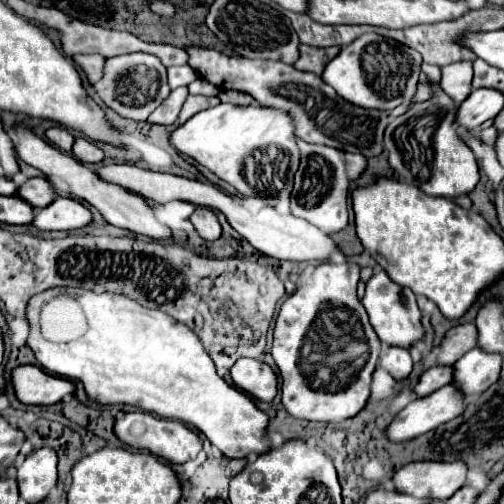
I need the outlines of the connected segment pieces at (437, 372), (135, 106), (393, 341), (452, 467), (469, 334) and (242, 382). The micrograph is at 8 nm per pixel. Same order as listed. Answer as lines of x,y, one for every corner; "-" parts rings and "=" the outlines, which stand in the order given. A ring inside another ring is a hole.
431,367
431,369
427,369
413,387
415,395
427,397
435,389
441,389
443,385
447,385
451,381
451,373
453,373
453,367
=
129,53
129,55
119,55
119,57
113,57
113,59
107,59
107,57
101,57
101,55
77,55
77,57
73,57
73,61
87,73
89,83
95,83
93,87
99,93
99,97
103,99
103,103
107,107
111,107
113,111
117,111
119,115
129,117
129,119
145,121
149,117
147,119
149,123
173,125
177,121
177,117
183,117
187,121
187,119
193,117
193,113
205,111
205,109
215,107
219,103
217,97
189,95
187,87
171,91
169,85
167,85
165,65
155,55
149,55
149,53
-
103,69
105,69
105,73
103,73
-
179,111
181,111
181,115
179,115
=
385,271
373,273
373,277
367,281
367,291
363,295
363,305
369,313
369,319
373,323
375,333
379,335
383,345
401,345
401,347
409,349
415,341
419,341
423,337
421,313
419,313
413,291
393,283
=
417,461
403,465
393,481
401,493
413,493
419,497
449,499
461,485
465,485
467,463
465,461
=
463,323
447,331
439,345
437,365
453,365
467,351
477,347
477,327
473,323
=
239,359
231,369
233,383
259,401
273,401
277,395
275,371
257,359

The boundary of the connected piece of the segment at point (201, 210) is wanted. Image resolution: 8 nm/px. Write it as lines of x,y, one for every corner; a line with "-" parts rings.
197,207
191,215
191,223
195,225
197,233
205,239
205,241
215,241
221,235
221,225
215,217
215,213
211,209
205,207

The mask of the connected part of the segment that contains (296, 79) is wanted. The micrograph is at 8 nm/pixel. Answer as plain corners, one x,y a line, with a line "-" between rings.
187,49
187,53
189,65
209,83
215,85
215,75
219,75
223,89
247,93
259,105
269,105
293,113
295,133
303,141
333,147
347,153
361,153
365,157
377,157
383,151
383,131
389,123
387,111
349,105
349,101
337,97
335,89
327,85
319,75
299,71
283,61
227,57
215,49

